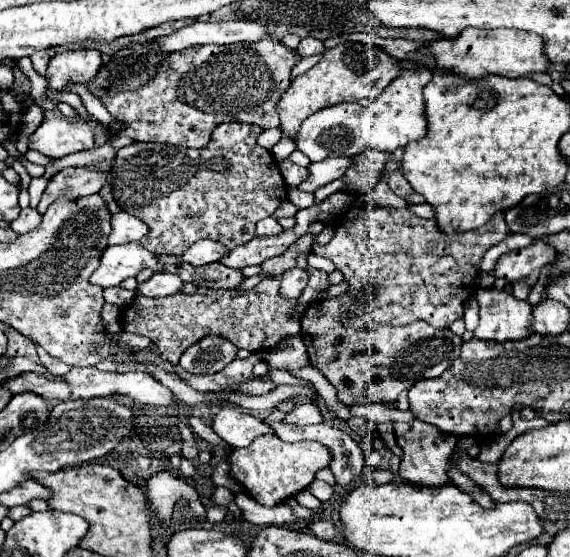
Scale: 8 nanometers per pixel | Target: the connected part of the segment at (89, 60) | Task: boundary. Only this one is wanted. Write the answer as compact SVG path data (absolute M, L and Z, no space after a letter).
M81 49L81 51L63 51L49 61L45 79L47 89L55 93L63 93L67 85L81 83L87 85L93 81L101 69L101 53L95 49Z

